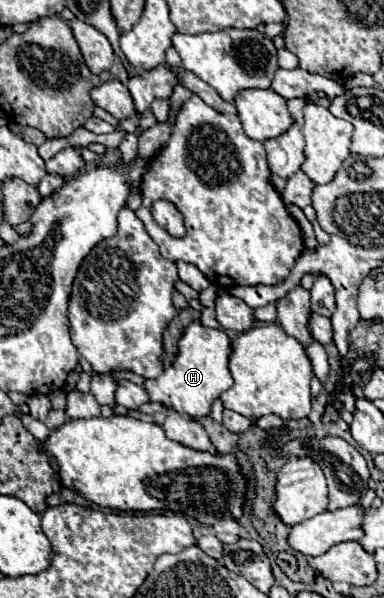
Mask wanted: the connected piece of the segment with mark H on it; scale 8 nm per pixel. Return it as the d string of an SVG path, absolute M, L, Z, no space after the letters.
M193 322L183 338L179 340L179 354L175 362L165 368L165 372L145 382L145 390L149 392L151 402L161 402L167 408L177 410L179 414L189 414L193 418L207 416L211 412L211 404L225 390L233 386L233 378L229 372L229 356L233 352L233 340L221 328L207 328L201 322Z

